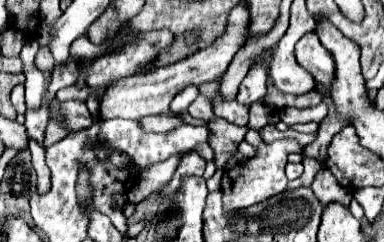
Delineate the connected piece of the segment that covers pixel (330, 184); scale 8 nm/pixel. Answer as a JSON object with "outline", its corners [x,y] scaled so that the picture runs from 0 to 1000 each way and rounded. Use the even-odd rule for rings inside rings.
{"outline":[[[836,702],[815,752],[815,793],[820,810],[841,835],[841,843],[857,843],[857,835],[883,835],[893,851],[909,851],[909,835],[919,826],[919,802],[914,785],[904,777],[888,777],[888,760],[878,760],[872,727],[857,711],[857,702]]]}

